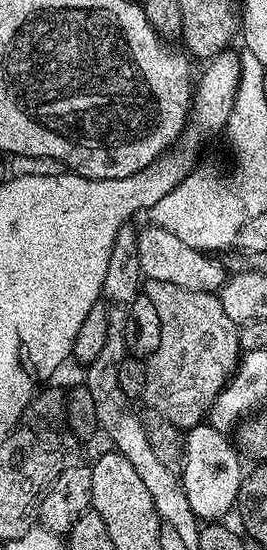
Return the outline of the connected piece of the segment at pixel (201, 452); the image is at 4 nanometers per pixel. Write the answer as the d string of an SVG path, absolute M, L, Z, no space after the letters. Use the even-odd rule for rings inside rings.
M210 424L190 427L183 438L183 457L181 459L181 481L183 491L189 500L189 508L193 508L195 517L200 520L219 520L222 514L232 513L239 497L239 489L243 483L245 466L242 466L241 455L232 439L226 433L217 430Z

